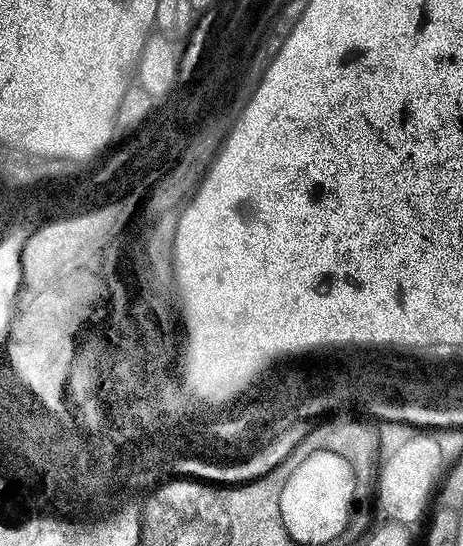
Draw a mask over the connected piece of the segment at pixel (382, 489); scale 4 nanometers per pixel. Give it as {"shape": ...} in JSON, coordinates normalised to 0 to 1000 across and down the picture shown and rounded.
{"shape":[[[935,799],[875,802],[851,828],[847,841],[823,846],[812,868],[812,918],[825,923],[832,945],[847,954],[862,954],[879,965],[892,963],[892,954],[914,952],[933,912],[950,886],[950,875],[959,866],[959,846],[950,826],[942,819]]]}

